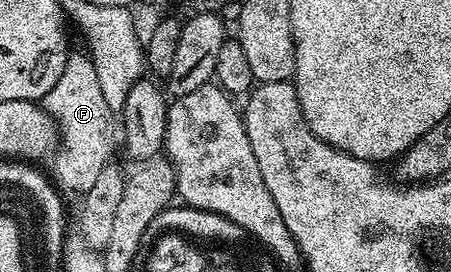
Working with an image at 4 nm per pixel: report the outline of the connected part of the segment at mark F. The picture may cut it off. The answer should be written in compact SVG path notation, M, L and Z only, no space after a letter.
M71 52L64 63L64 71L60 71L60 79L56 79L52 91L48 91L40 103L58 126L59 149L52 159L53 178L64 191L66 189L75 195L84 194L109 164L112 153L110 129L113 116L104 100L91 58L85 52Z

